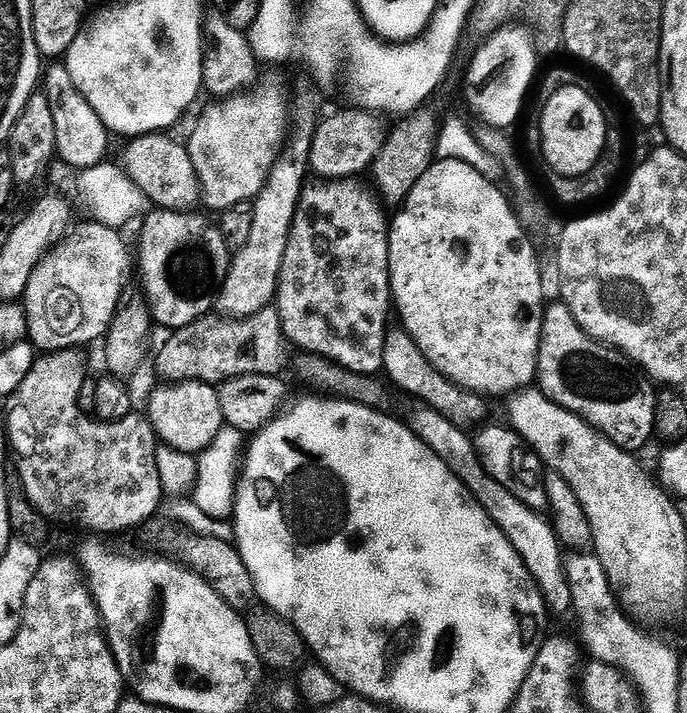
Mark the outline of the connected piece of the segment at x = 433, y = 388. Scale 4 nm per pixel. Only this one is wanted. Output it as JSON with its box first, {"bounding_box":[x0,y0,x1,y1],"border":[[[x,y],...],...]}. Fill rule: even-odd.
{"bounding_box":[383,331,489,430],"border":[[[389,331],[384,343],[383,375],[405,397],[413,396],[414,399],[421,400],[425,409],[442,414],[442,418],[454,422],[454,426],[472,430],[483,425],[489,419],[489,417],[487,418],[487,404],[489,403],[485,400],[485,397],[481,396],[479,392],[466,390],[450,378],[446,378],[446,374],[439,372],[430,362],[430,358],[426,358],[426,354],[422,354],[418,342],[414,342],[412,335],[406,331]]]}

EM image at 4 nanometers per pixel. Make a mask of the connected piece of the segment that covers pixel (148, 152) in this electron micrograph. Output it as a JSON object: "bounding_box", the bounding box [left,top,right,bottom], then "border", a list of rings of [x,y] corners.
{"bounding_box":[118,134,201,212],"border":[[[149,134],[133,136],[127,141],[118,160],[125,175],[151,201],[157,209],[166,212],[186,212],[201,203],[200,182],[195,173],[187,147],[171,140],[168,134]]]}

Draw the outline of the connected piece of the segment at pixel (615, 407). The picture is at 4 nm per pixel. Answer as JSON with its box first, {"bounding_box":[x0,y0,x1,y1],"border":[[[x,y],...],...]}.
{"bounding_box":[536,302,658,454],"border":[[[563,302],[549,303],[545,307],[540,349],[536,355],[536,374],[540,391],[546,393],[567,412],[581,416],[587,424],[597,428],[607,440],[633,454],[640,454],[640,451],[654,440],[656,430],[654,410],[658,388],[652,377],[643,367],[639,368],[640,366],[627,354],[607,344],[598,344],[591,336],[586,335],[582,326],[578,326],[574,314],[570,314]]]}

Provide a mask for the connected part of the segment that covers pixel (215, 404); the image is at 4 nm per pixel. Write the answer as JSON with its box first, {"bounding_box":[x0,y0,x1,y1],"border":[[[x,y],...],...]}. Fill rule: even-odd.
{"bounding_box":[146,382,226,457],"border":[[[164,382],[159,386],[161,388],[153,390],[146,409],[147,418],[154,426],[159,443],[169,444],[174,450],[199,457],[226,426],[216,388],[202,382]]]}

